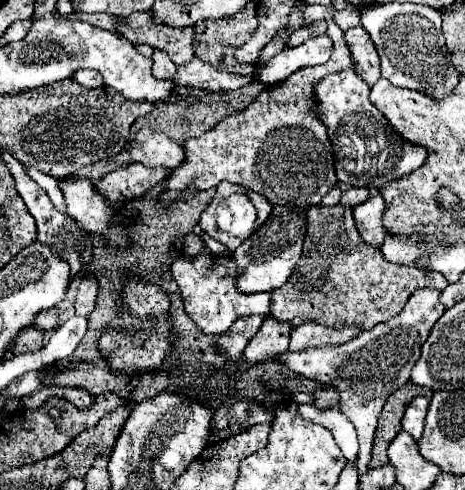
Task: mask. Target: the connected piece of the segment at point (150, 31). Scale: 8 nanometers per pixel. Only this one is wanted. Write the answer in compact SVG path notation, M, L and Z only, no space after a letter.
M148 11L132 13L126 17L128 25L120 25L120 31L128 37L130 43L148 43L156 49L168 53L174 65L184 65L194 59L194 31L192 29L174 29L154 23Z

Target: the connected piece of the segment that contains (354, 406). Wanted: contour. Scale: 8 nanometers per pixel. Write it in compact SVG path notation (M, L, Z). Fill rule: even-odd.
M418 289L408 299L406 307L400 315L380 323L368 331L362 331L358 337L350 339L340 347L322 347L322 349L308 349L300 353L282 353L278 361L282 361L294 373L300 373L312 381L322 381L326 385L334 385L340 395L340 411L352 421L358 431L360 453L358 453L358 473L368 471L370 455L372 455L372 439L376 431L376 421L382 411L386 399L400 389L408 379L414 363L420 357L420 349L428 339L432 325L444 313L444 305L440 303L438 289Z

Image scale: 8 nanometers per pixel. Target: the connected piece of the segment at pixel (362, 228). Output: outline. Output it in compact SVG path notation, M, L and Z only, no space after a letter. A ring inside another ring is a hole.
M378 193L372 195L368 201L364 201L362 205L354 207L358 233L372 247L380 247L386 237L386 229L382 225L382 211L384 211L384 199Z

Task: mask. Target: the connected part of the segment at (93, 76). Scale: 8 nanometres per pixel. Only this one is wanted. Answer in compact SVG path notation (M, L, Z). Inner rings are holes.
M80 69L74 73L72 77L76 83L80 83L82 87L88 87L88 89L94 89L94 87L100 87L102 85L102 77L100 73L96 71L88 71L88 69Z

